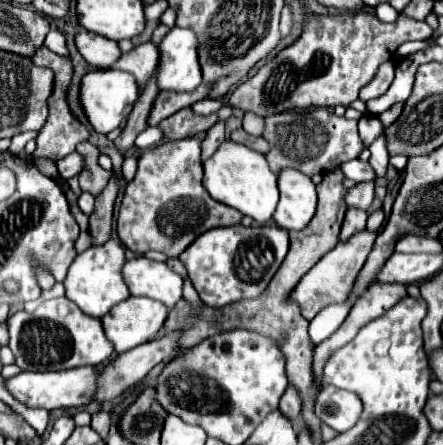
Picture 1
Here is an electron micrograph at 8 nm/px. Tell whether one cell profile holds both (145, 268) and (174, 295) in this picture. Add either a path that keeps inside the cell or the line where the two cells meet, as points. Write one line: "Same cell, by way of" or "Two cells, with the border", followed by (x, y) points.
Same cell, by way of (163, 283)

